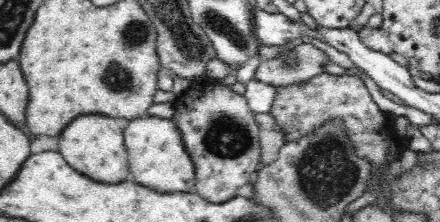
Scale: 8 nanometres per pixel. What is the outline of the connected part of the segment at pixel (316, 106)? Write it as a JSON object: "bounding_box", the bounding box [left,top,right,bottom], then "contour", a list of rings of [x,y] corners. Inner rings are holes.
{"bounding_box":[269,73,393,172],"contour":[[[323,73],[304,84],[277,86],[276,89],[269,113],[281,129],[283,144],[297,142],[321,127],[325,121],[338,117],[347,129],[356,154],[372,165],[371,172],[387,161],[387,145],[381,137],[393,133],[393,118],[375,104],[361,78]]]}

